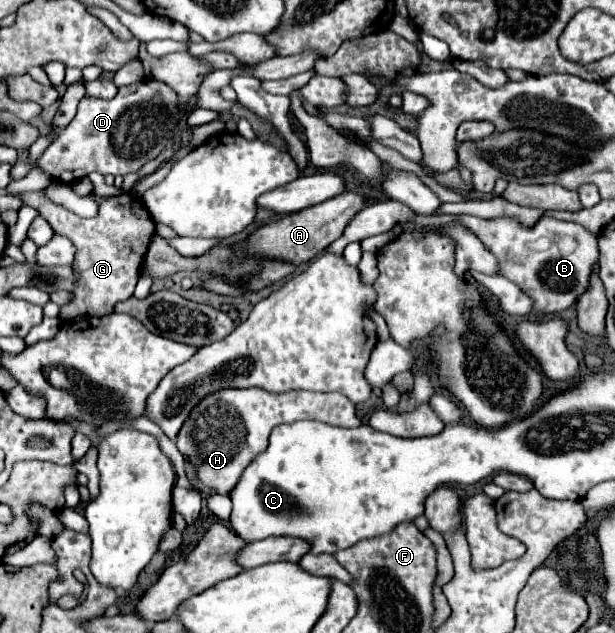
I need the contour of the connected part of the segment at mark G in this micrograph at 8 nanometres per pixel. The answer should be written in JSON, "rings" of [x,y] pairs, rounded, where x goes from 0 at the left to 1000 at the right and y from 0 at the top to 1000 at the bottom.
{"rings":[[[65,302],[36,305],[33,311],[39,324],[55,327],[85,355],[91,371],[111,374],[124,390],[124,403],[117,412],[120,428],[117,472],[99,485],[96,494],[99,507],[111,510],[117,504],[143,498],[159,501],[179,498],[189,479],[205,476],[218,463],[231,406],[250,371],[250,349],[237,333],[231,314],[224,314],[218,305],[205,305],[195,311],[166,311],[159,340],[150,346],[133,346],[124,336],[88,324],[85,318],[68,311]]]}

